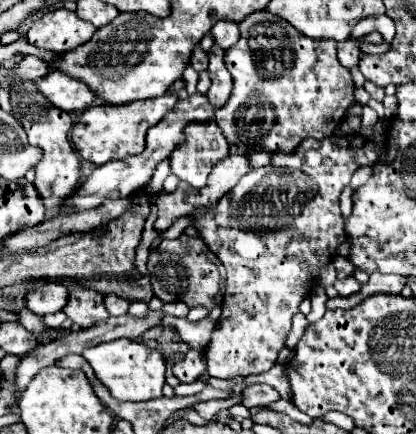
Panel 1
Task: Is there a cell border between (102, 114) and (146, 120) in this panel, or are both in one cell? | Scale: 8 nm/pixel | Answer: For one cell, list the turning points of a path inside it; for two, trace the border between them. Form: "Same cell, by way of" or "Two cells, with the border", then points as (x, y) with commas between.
Same cell, by way of (107, 121), (144, 116)

